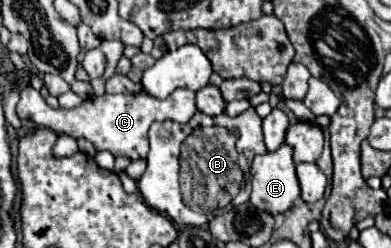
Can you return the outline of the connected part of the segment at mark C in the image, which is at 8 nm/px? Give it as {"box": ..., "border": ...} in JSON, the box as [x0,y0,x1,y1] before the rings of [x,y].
{"box":[16,86,196,160],"border":[[[32,86],[20,92],[20,102],[16,106],[16,114],[20,120],[32,120],[38,126],[50,128],[58,134],[68,134],[74,138],[86,138],[94,144],[96,150],[108,150],[114,158],[126,156],[130,160],[146,158],[148,154],[148,128],[156,120],[172,118],[176,122],[188,122],[196,112],[194,92],[178,88],[168,98],[158,100],[148,96],[144,90],[138,94],[104,94],[100,98],[90,98],[82,102],[82,106],[64,110],[64,108],[50,108],[46,100],[40,96],[38,90]]]}

